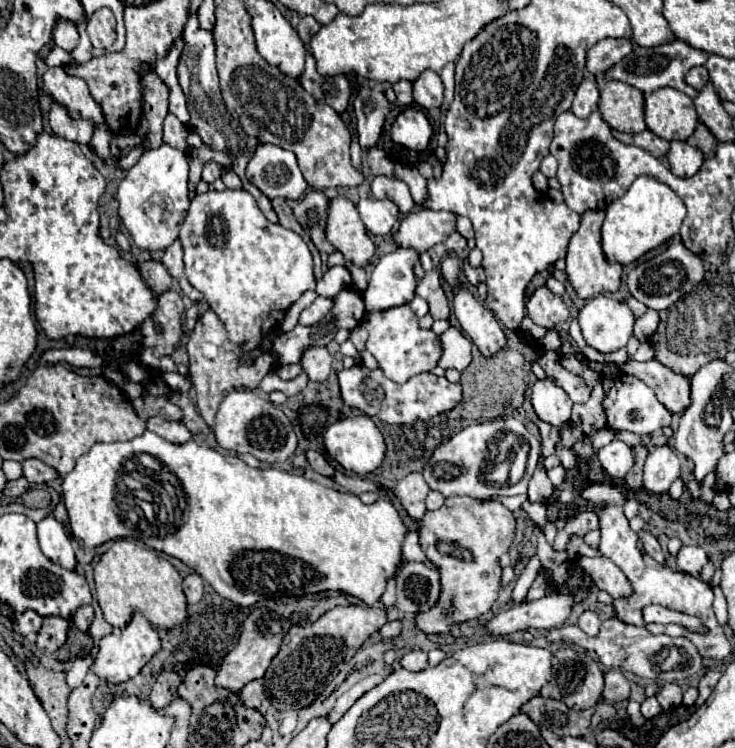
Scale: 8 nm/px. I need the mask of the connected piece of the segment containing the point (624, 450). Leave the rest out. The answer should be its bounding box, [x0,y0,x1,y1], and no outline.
[600,441,634,479]

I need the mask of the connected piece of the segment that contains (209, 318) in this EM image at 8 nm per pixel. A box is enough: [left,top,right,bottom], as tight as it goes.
[188,309,274,429]

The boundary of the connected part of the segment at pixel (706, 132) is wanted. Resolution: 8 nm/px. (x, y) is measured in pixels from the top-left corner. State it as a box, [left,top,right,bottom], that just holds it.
[688,123,718,159]

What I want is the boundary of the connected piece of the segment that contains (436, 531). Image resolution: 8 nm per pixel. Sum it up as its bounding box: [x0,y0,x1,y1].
[416,497,514,635]

